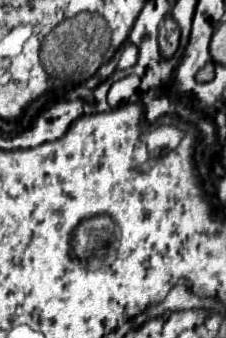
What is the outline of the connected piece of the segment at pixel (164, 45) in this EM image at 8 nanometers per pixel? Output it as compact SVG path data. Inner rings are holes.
M166 18L164 24L160 26L160 52L164 60L170 60L174 56L174 52L178 50L178 38L180 38L180 28L172 18Z

